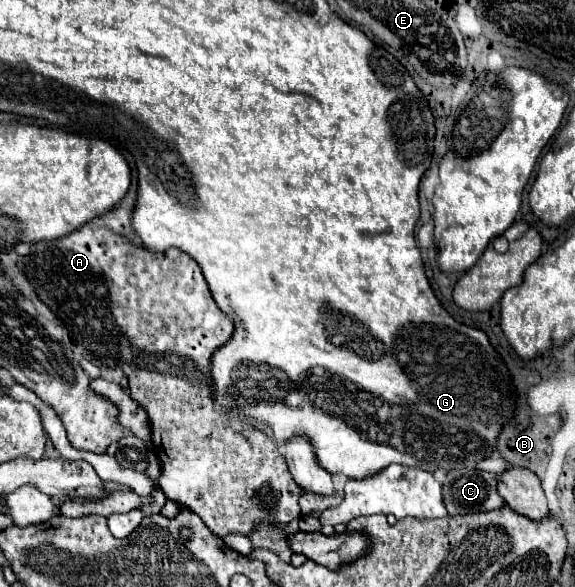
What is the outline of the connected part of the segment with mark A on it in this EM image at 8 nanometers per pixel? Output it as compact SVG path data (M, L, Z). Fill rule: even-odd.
M91 219L89 223L85 223L83 227L75 229L73 233L61 237L61 239L53 239L53 241L39 241L31 247L31 253L21 257L19 263L21 271L25 273L27 281L35 287L39 299L57 315L57 319L69 329L71 337L77 343L83 343L83 347L97 359L99 365L103 367L119 367L127 379L129 379L129 395L133 397L133 401L137 401L145 411L147 417L151 421L153 427L153 451L157 455L157 459L161 461L163 473L159 479L159 487L165 493L167 499L183 503L185 507L189 507L191 511L195 511L203 523L211 529L213 535L225 539L227 535L247 535L251 529L255 529L255 525L259 521L267 521L271 525L287 525L291 519L299 517L299 497L301 497L301 489L297 487L297 483L293 483L293 477L289 475L289 469L285 467L285 457L283 451L279 449L279 445L269 439L269 435L265 435L259 429L253 429L251 425L243 423L241 419L229 419L225 407L213 403L211 399L211 379L209 379L209 355L211 351L215 351L221 343L225 343L229 339L229 335L233 333L233 321L229 317L225 317L225 313L219 311L219 307L215 307L213 297L207 289L207 283L203 279L201 269L197 267L197 263L193 259L187 259L187 255L183 251L177 249L169 249L167 253L151 253L143 247L133 247L131 243L127 243L123 237L115 235L111 229L103 227L103 223L99 219Z

